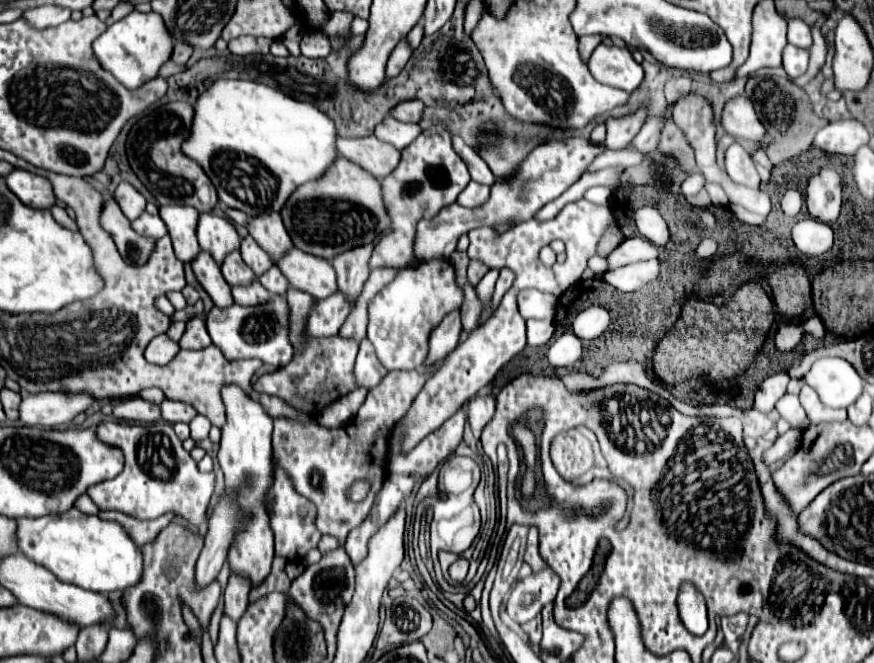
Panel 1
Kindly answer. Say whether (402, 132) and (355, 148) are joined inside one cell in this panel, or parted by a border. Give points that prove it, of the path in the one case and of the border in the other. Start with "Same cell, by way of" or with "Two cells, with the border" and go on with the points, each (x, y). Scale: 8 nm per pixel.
Two cells, with the border (373, 134), (378, 139), (380, 139), (380, 141), (391, 143), (392, 145), (394, 145), (396, 149), (401, 150)

